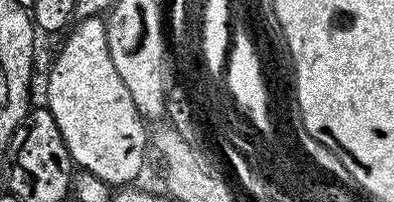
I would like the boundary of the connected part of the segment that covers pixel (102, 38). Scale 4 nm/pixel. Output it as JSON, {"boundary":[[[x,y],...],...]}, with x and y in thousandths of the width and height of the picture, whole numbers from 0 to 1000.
{"boundary":[[[231,79],[203,99],[170,178],[122,356],[117,530],[137,564],[137,604],[147,604],[168,743],[183,767],[183,807],[195,837],[259,881],[279,921],[332,916],[343,896],[335,886],[365,832],[365,748],[381,733],[381,653],[365,639],[368,579],[340,525],[320,406],[299,386],[299,347],[289,347],[289,307],[279,307],[274,124],[254,79]]]}

